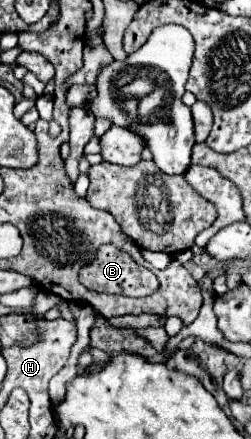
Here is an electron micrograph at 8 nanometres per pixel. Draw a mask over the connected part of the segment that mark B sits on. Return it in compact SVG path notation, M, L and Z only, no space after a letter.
M110 244L100 246L98 252L96 252L96 258L90 264L82 266L82 270L80 270L80 282L86 288L96 290L96 292L124 294L124 296L148 296L154 290L158 290L158 278L148 268L138 266L130 258L130 254L126 254L124 250L120 250L116 246L110 246Z

